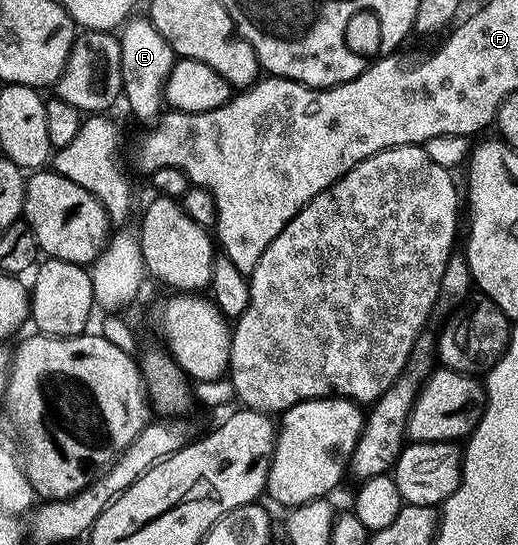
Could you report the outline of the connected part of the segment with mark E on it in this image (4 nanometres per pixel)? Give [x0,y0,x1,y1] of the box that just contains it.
[118,18,177,121]

